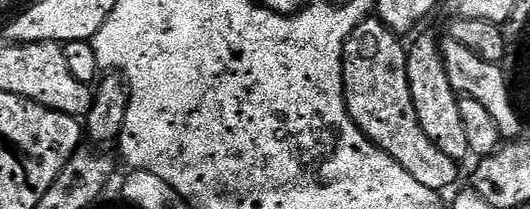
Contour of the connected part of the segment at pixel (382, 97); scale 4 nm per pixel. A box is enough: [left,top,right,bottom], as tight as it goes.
[342,16,459,192]

